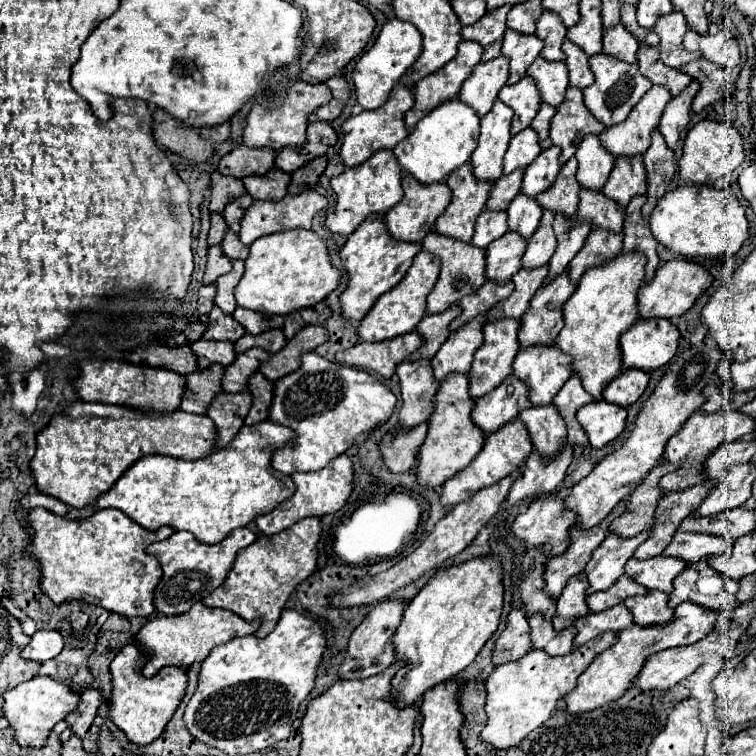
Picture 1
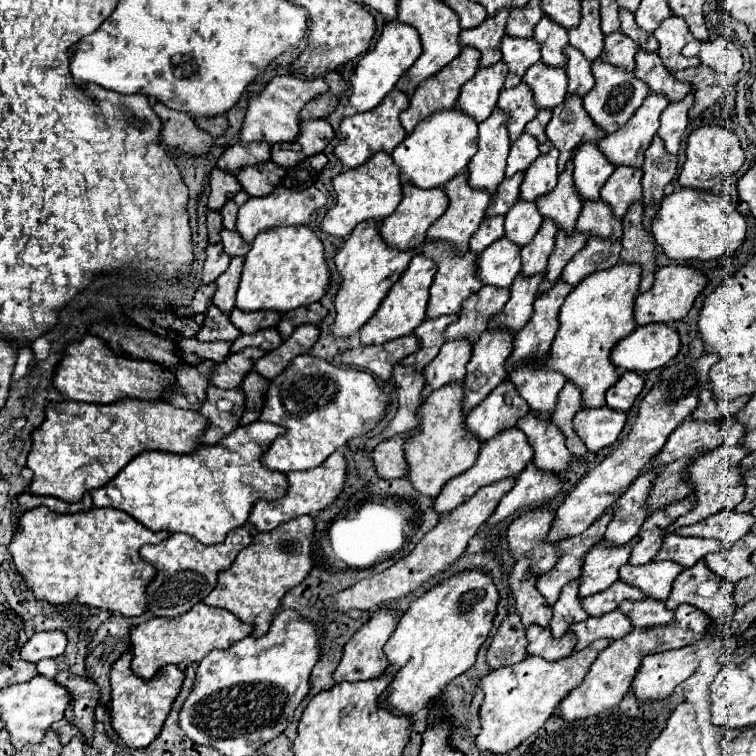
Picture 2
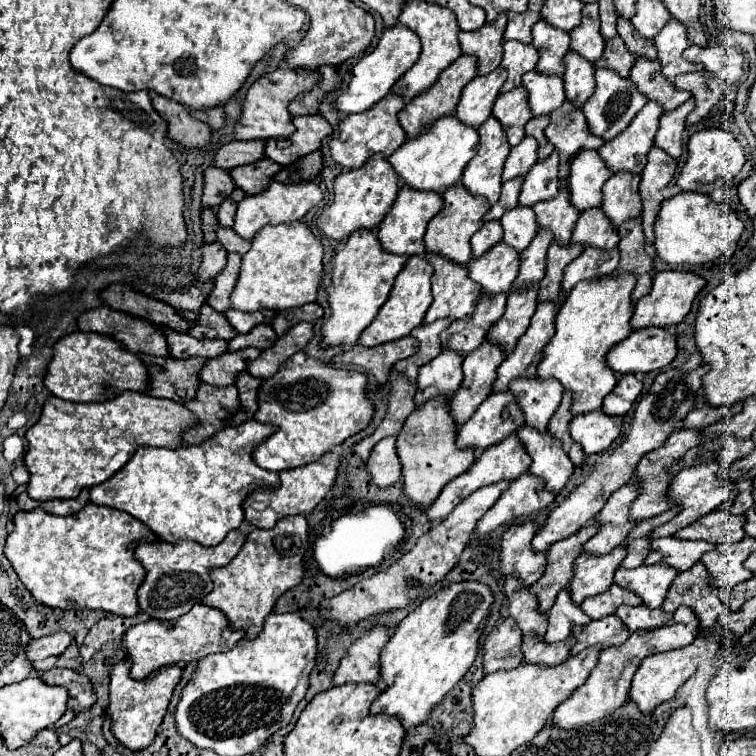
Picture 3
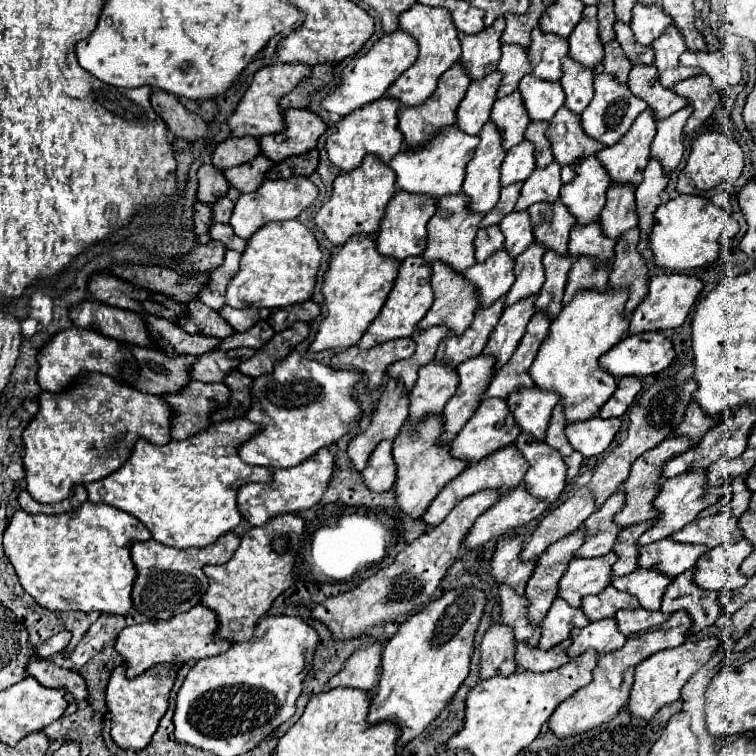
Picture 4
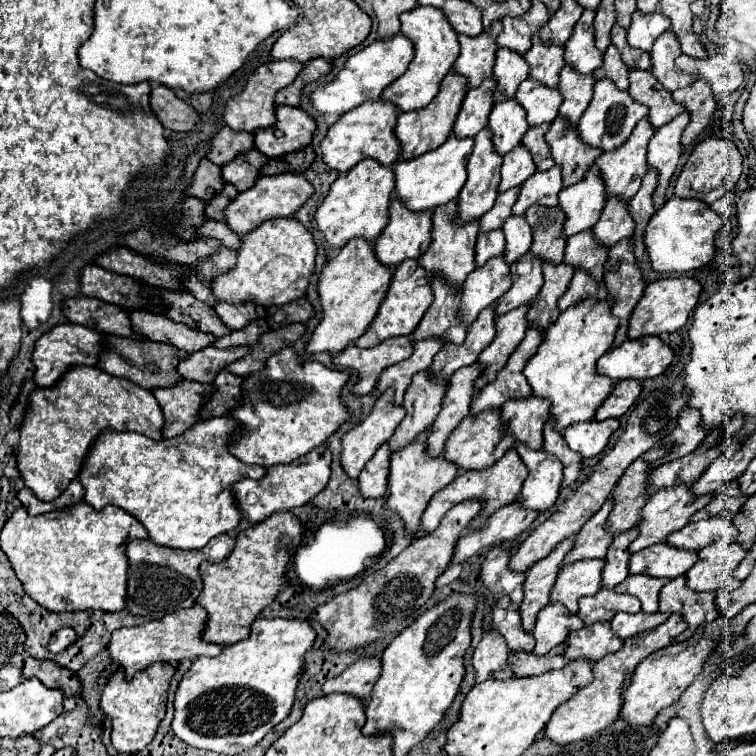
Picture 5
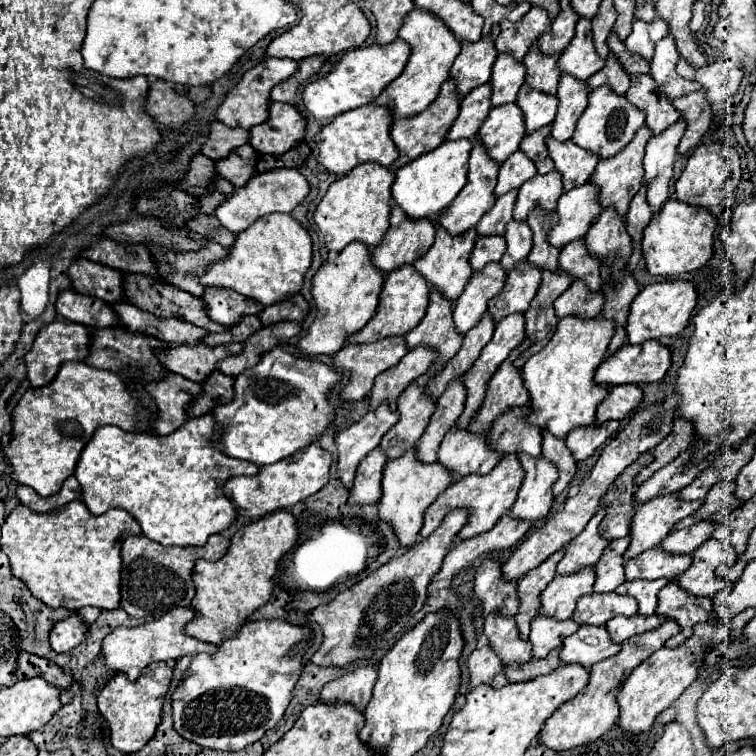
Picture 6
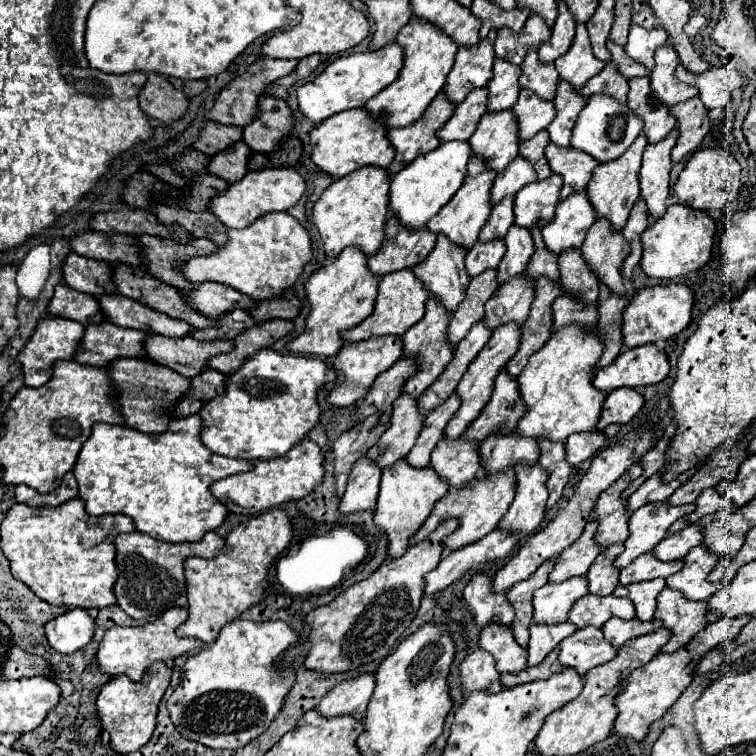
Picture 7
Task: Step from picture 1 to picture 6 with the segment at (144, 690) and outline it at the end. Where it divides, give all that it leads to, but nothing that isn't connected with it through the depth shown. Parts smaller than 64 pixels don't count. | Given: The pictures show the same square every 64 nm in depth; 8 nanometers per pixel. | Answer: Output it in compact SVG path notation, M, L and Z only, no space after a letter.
M154 662L142 670L138 680L130 682L124 672L118 672L100 692L98 696L98 710L110 724L110 742L116 750L132 754L142 750L148 740L154 736L160 720L162 720L162 706L172 680L172 668L166 662Z

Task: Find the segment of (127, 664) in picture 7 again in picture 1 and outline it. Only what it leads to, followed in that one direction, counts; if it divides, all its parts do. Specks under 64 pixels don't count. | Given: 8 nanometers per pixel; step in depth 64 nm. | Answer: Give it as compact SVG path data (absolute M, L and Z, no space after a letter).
M204 604L192 606L186 614L180 614L180 616L154 618L136 634L142 648L146 648L150 652L150 658L148 658L146 666L142 668L142 674L154 676L156 672L160 672L166 666L188 668L194 662L204 662L212 648L228 642L230 638L254 634L258 630L260 622L262 622L260 618L256 618L254 622L246 622L244 618L236 616L234 612L220 610L220 608L208 608Z

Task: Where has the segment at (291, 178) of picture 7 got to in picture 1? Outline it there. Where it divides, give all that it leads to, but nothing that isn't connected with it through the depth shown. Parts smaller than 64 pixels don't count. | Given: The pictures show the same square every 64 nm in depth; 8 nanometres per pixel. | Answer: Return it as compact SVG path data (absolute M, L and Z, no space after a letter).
M306 190L298 196L288 194L280 202L254 202L244 214L242 228L240 228L240 242L244 246L250 246L254 240L258 240L260 236L266 236L266 234L292 230L292 228L310 228L314 214L326 206L328 206L328 200L324 196L320 196L316 190Z

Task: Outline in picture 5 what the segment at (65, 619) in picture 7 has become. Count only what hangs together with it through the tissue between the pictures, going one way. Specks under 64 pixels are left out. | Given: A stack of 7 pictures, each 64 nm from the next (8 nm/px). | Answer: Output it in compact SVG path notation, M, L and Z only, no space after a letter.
M62 628L62 630L58 630L52 638L50 638L50 642L48 642L48 652L52 652L52 654L58 654L58 652L62 652L62 650L66 650L70 644L74 644L76 642L76 632L72 630L72 628Z

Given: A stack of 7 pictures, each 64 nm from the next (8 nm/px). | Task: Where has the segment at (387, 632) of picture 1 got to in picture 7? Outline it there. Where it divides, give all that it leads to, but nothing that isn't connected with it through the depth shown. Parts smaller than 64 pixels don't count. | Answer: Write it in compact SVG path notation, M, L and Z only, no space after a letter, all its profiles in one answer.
M368 672L336 684L320 700L320 704L318 704L320 714L324 714L324 716L352 714L354 718L364 720L364 712L370 702L374 684L376 684L376 678L374 678L374 674L368 674Z

